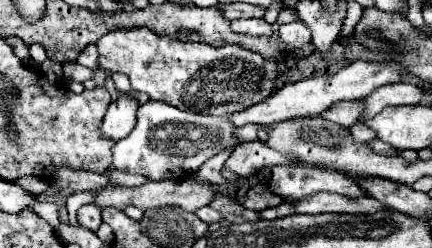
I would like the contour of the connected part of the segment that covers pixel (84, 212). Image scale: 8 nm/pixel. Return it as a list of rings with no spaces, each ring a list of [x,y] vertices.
[[[83,205],[77,211],[77,217],[79,217],[79,225],[85,227],[85,229],[97,231],[99,225],[101,225],[101,209],[95,207],[95,205]]]

